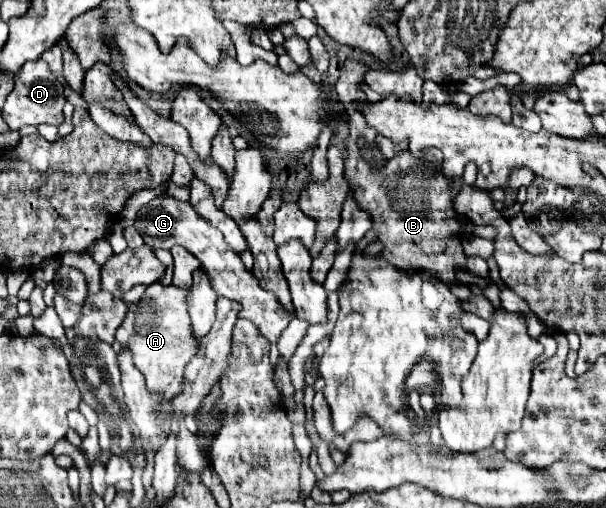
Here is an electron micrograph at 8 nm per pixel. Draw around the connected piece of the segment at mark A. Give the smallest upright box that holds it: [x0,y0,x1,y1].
[116,287,198,399]

